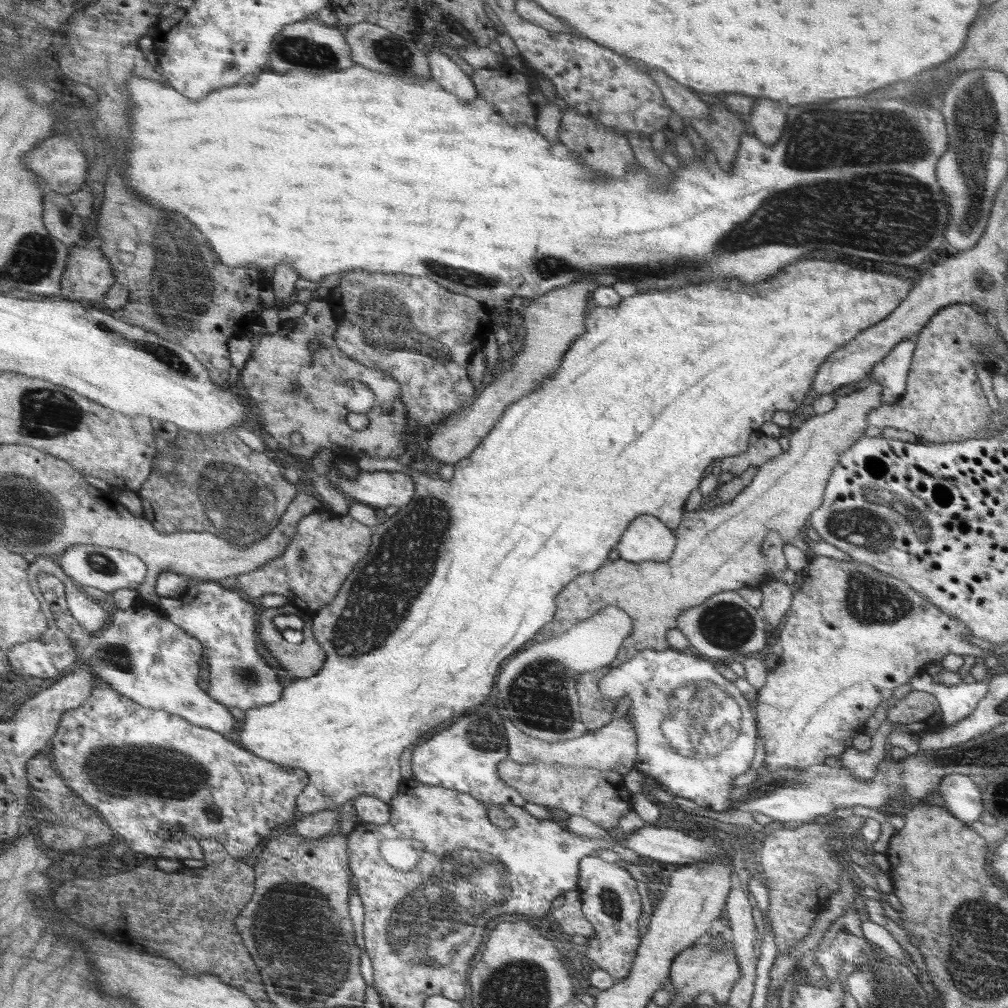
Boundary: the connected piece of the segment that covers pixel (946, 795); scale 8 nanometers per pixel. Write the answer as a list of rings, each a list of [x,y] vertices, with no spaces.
[[[950,774],[945,776],[938,786],[941,800],[946,802],[945,808],[965,823],[976,822],[985,814],[980,792],[972,780],[974,779],[962,774]]]

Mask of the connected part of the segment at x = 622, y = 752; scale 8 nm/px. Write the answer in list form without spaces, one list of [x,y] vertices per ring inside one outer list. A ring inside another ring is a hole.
[[[504,708],[500,710],[507,727],[507,735],[510,745],[508,758],[516,764],[532,764],[533,762],[544,762],[546,764],[561,764],[581,768],[590,766],[599,770],[610,770],[618,768],[619,773],[625,776],[635,766],[637,758],[637,733],[631,717],[613,718],[610,723],[595,731],[587,731],[582,736],[562,742],[544,742],[524,734],[516,728],[509,720]]]

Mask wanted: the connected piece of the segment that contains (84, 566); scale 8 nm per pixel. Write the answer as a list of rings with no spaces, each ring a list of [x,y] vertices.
[[[78,545],[69,548],[61,560],[64,570],[81,585],[99,588],[109,595],[123,588],[139,589],[149,575],[147,562],[136,553],[98,545]]]

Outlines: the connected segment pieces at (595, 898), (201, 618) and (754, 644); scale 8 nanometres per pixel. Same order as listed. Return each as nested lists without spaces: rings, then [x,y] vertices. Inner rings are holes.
[[[594,854],[580,863],[579,885],[576,890],[582,902],[582,915],[596,931],[594,936],[588,938],[584,955],[593,967],[605,970],[617,980],[624,978],[630,972],[642,938],[637,925],[642,915],[637,881],[624,868]]]
[[[200,581],[182,597],[163,597],[160,605],[176,624],[205,644],[205,656],[212,668],[208,694],[228,706],[249,711],[278,702],[282,686],[278,674],[256,652],[256,606],[246,602],[243,594],[243,590],[232,591],[226,582]]]
[[[736,590],[719,592],[698,606],[687,608],[677,619],[677,628],[682,631],[689,644],[696,648],[701,656],[729,662],[734,656],[746,656],[760,652],[771,636],[766,631],[763,610],[752,606]]]

